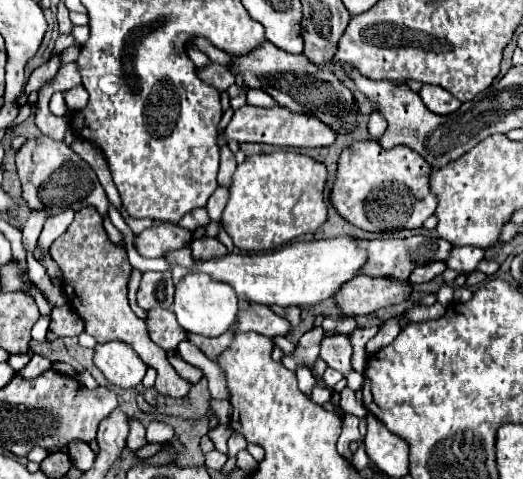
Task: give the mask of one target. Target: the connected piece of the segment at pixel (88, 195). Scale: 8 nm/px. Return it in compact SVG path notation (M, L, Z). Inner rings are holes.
M48 136L26 140L16 152L16 172L22 182L22 198L30 210L44 210L50 218L66 208L78 212L92 206L102 218L108 216L108 198L94 170L62 140L52 140Z

